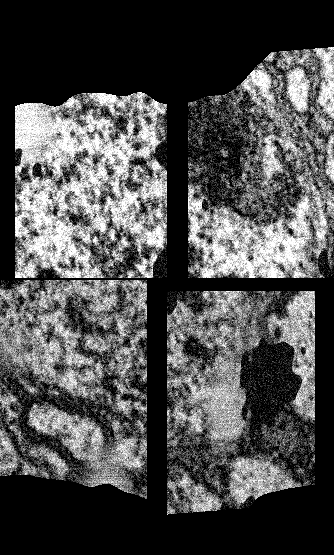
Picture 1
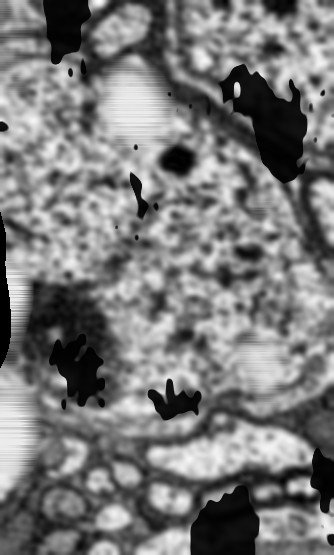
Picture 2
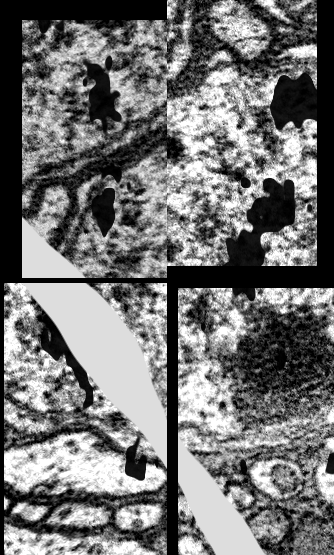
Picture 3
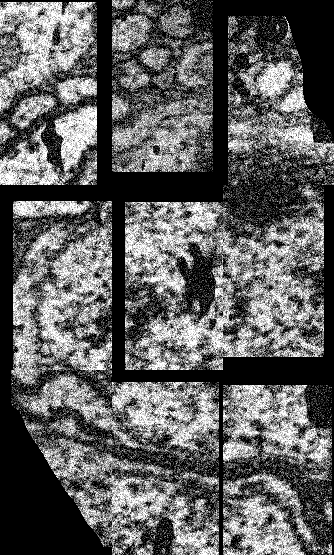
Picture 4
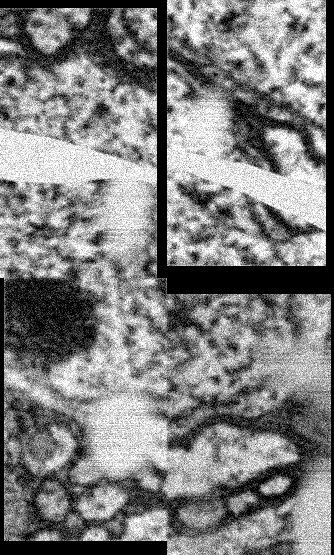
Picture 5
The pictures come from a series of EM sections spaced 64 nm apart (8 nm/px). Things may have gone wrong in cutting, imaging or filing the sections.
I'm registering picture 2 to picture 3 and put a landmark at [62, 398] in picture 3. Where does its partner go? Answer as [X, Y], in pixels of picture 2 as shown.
[244, 376]

